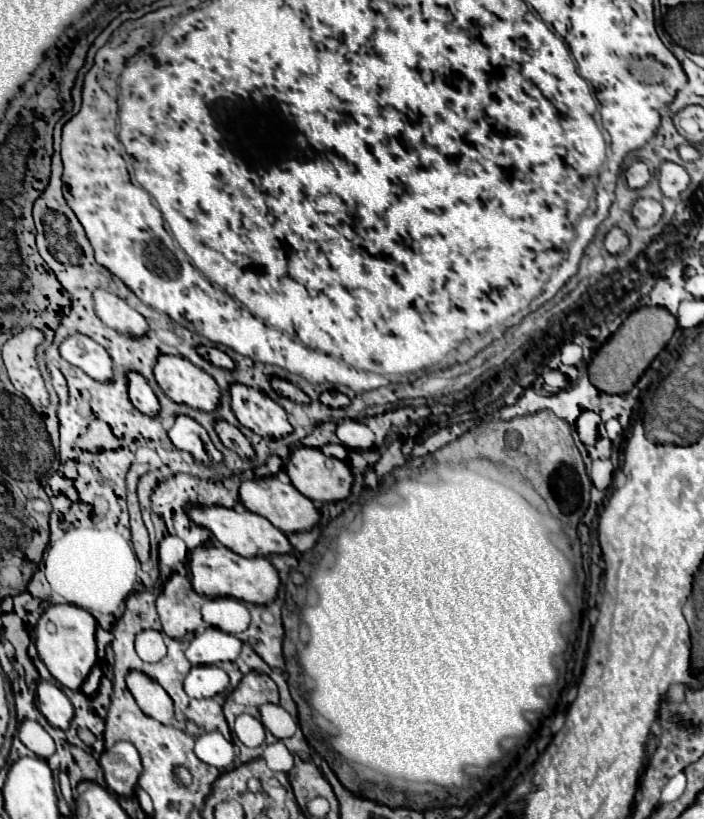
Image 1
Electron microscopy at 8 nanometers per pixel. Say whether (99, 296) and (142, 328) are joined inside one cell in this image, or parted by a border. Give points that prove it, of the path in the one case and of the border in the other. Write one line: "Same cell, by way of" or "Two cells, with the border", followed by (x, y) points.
Same cell, by way of (117, 321)

